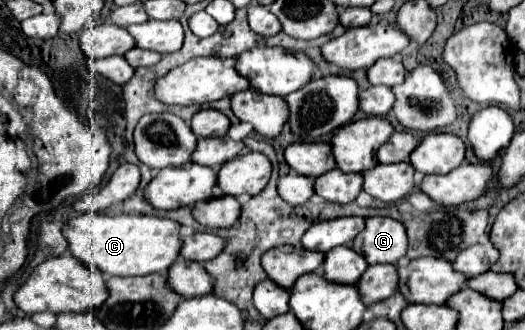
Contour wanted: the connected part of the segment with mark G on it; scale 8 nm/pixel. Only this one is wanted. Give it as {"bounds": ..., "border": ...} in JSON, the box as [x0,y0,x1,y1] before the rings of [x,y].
{"bounds":[352,218,408,264],"border":[[[366,218],[366,228],[354,238],[352,250],[362,254],[368,264],[396,264],[408,248],[408,234],[394,218]]]}

